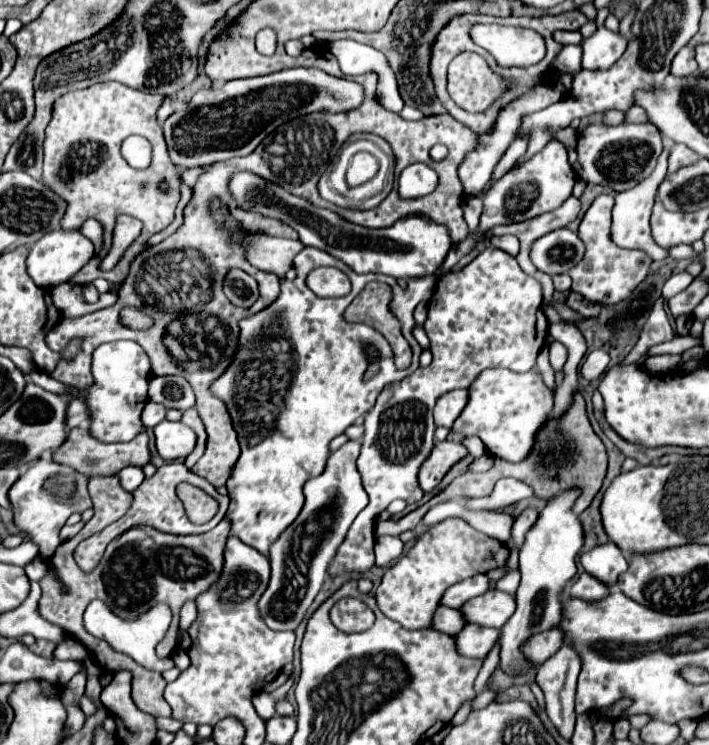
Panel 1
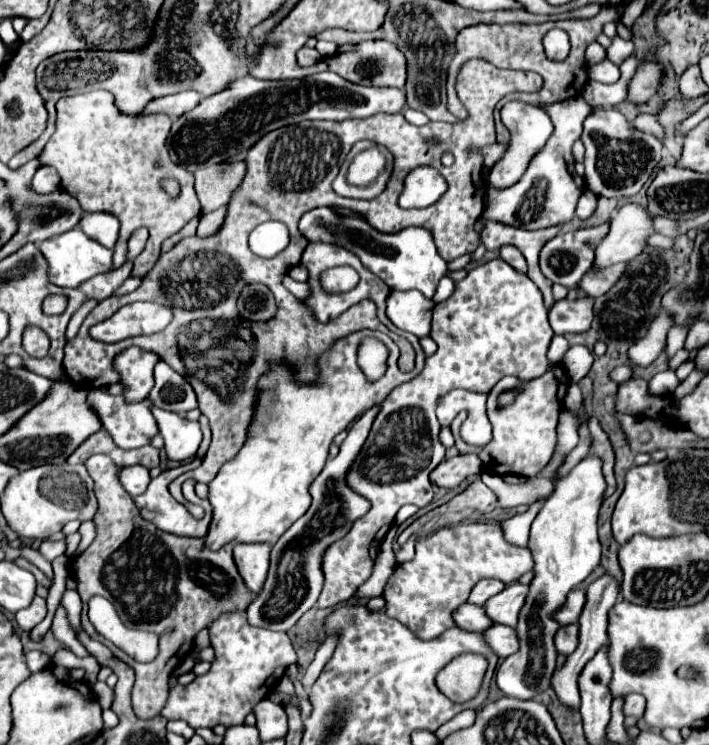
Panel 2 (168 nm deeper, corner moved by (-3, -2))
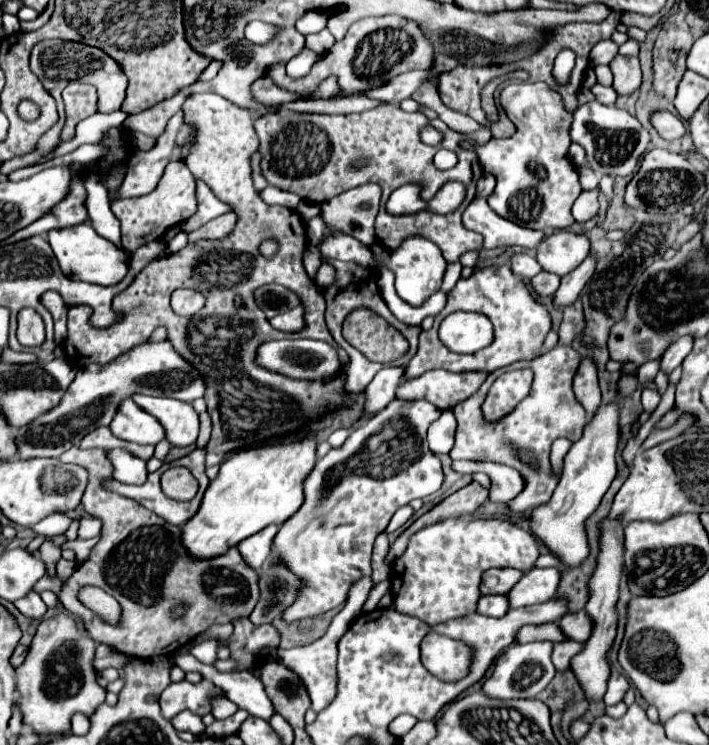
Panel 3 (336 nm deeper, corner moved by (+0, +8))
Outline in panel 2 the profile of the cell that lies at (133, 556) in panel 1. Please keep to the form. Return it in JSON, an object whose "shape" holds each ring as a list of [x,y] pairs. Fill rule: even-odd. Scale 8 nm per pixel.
{"shape":[[[95,455],[91,457],[85,467],[89,469],[89,475],[95,481],[95,495],[99,501],[99,509],[95,513],[95,525],[97,525],[97,535],[93,539],[93,543],[77,557],[73,557],[69,561],[71,565],[71,573],[79,585],[79,595],[83,599],[83,615],[81,615],[81,625],[87,631],[87,635],[91,639],[97,639],[99,643],[107,645],[113,655],[117,659],[121,659],[123,663],[127,663],[129,667],[135,669],[137,679],[139,679],[139,687],[133,687],[133,711],[139,719],[153,719],[155,715],[161,715],[161,709],[167,703],[167,695],[169,695],[169,677],[171,677],[171,669],[183,661],[183,657],[187,657],[193,649],[193,639],[195,635],[207,627],[207,623],[211,619],[215,619],[215,615],[221,615],[223,611],[237,611],[237,609],[245,609],[253,595],[245,589],[245,585],[239,579],[239,573],[235,569],[233,563],[233,555],[231,549],[233,545],[227,543],[223,545],[219,551],[213,551],[205,545],[205,539],[193,539],[193,537],[179,537],[179,535],[171,535],[165,533],[161,529],[157,529],[153,523],[145,521],[139,513],[139,509],[135,507],[133,499],[129,497],[129,493],[121,487],[117,473],[119,469],[115,467],[115,463],[111,463],[111,459],[107,455]],[[95,595],[107,597],[115,609],[121,613],[121,617],[131,619],[131,621],[147,621],[147,627],[151,627],[153,633],[165,633],[167,629],[171,629],[171,635],[161,635],[163,639],[159,641],[159,657],[151,663],[137,663],[131,657],[127,657],[123,651],[119,651],[111,641],[105,641],[101,635],[97,635],[95,627],[91,625],[91,621],[87,619],[87,601]]]}

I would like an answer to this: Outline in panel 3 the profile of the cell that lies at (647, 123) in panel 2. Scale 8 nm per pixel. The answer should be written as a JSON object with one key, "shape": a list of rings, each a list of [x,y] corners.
{"shape":[[[668,111],[654,113],[652,115],[652,125],[660,133],[660,137],[666,139],[666,141],[674,141],[674,139],[680,139],[680,137],[686,135],[686,127],[682,125],[682,121]]]}

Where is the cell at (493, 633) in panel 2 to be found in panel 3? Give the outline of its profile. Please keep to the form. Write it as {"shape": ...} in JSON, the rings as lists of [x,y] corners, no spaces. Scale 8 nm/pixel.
{"shape":[[[558,621],[552,623],[544,623],[544,625],[526,625],[524,629],[520,629],[518,643],[530,643],[530,641],[552,641],[552,643],[562,643],[566,641],[566,635],[562,633]]]}

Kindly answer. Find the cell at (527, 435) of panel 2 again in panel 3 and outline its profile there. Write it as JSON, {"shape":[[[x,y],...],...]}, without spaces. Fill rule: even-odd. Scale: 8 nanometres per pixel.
{"shape":[[[556,345],[552,351],[538,355],[532,361],[517,361],[498,369],[494,373],[488,375],[488,379],[484,381],[484,385],[468,399],[460,401],[452,411],[458,419],[458,429],[456,429],[456,443],[454,449],[450,451],[452,459],[470,459],[470,461],[492,461],[492,463],[502,463],[508,467],[514,467],[516,471],[520,471],[522,479],[524,479],[524,489],[520,491],[520,495],[516,495],[512,501],[508,501],[508,509],[512,511],[526,511],[526,509],[536,509],[540,505],[544,505],[556,485],[558,485],[558,475],[554,475],[552,465],[550,465],[550,445],[554,439],[558,437],[566,437],[570,441],[578,441],[582,427],[586,423],[586,411],[584,407],[578,403],[578,399],[574,397],[572,391],[572,379],[578,371],[582,363],[582,357],[576,349],[572,349],[570,345]],[[518,369],[532,369],[534,373],[534,381],[532,381],[532,389],[530,395],[518,403],[518,407],[504,417],[504,421],[498,421],[496,425],[486,425],[480,413],[480,405],[490,389],[490,385],[506,371]],[[514,449],[524,449],[524,451],[532,451],[538,459],[538,469],[530,469],[528,465],[518,461],[518,457],[514,455]]]}

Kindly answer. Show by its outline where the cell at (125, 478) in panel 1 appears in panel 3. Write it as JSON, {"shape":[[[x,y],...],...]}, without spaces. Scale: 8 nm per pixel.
{"shape":[[[112,449],[108,453],[108,459],[114,467],[112,477],[120,483],[128,483],[128,485],[140,485],[146,481],[148,471],[146,471],[146,461],[134,457],[130,451],[126,449]]]}

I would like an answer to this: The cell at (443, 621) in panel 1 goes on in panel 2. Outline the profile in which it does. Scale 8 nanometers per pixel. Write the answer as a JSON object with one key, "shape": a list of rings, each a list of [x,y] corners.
{"shape":[[[461,605],[453,611],[453,621],[459,629],[463,631],[475,631],[475,633],[481,633],[485,631],[489,625],[491,625],[491,619],[487,619],[485,611],[481,607],[475,607],[475,605]]]}

